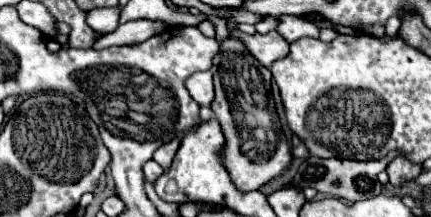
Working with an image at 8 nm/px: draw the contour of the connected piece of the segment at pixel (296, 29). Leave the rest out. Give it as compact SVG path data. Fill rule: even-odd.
M280 16L280 26L277 26L276 30L286 42L294 42L302 36L318 38L320 34L316 24L306 20L304 16Z

